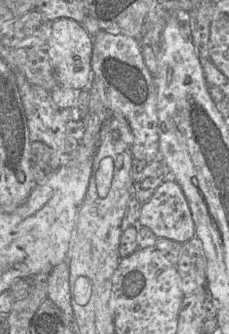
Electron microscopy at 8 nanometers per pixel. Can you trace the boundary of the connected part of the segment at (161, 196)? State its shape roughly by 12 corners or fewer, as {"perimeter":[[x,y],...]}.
{"perimeter":[[174,179],[142,204],[138,225],[181,244],[195,236]]}

